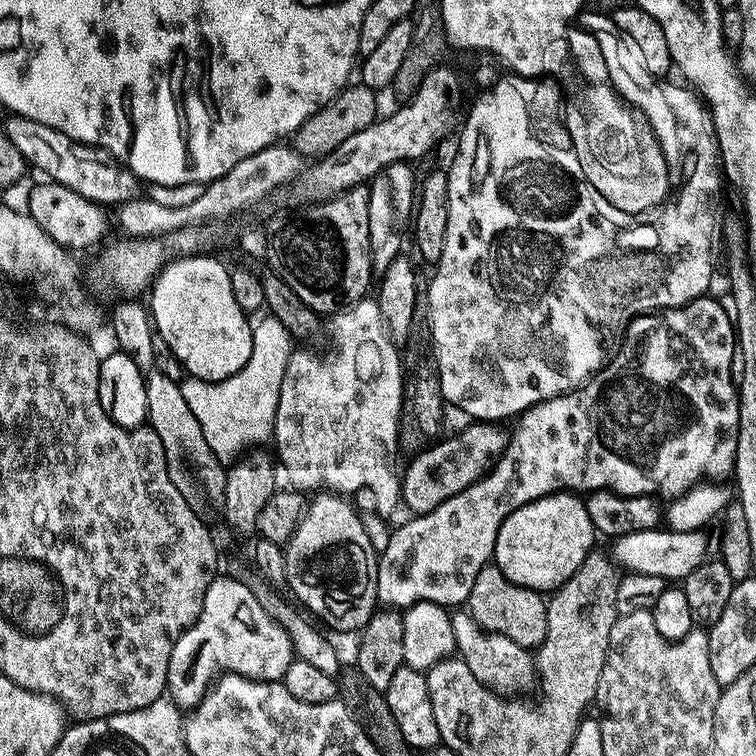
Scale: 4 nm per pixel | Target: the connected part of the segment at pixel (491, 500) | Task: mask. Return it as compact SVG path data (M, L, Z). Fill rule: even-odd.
M705 294L699 296L697 300L692 300L689 304L683 304L681 307L682 311L688 312L686 318L682 318L682 314L676 314L676 318L670 316L672 318L672 328L680 336L664 338L666 332L660 330L660 328L654 328L654 326L660 326L660 324L654 324L654 314L637 316L636 319L630 322L628 331L625 332L618 351L607 361L605 367L601 368L592 379L586 381L583 388L577 388L575 392L570 392L566 396L555 396L550 400L543 400L542 403L535 404L534 407L527 408L525 412L521 412L515 421L515 424L517 423L516 436L514 432L508 447L504 451L504 455L496 461L487 476L483 476L482 479L474 482L466 490L459 492L454 498L442 502L442 506L438 506L434 510L423 514L413 515L409 524L402 525L389 538L388 545L382 548L376 561L378 566L377 601L392 610L403 610L423 600L445 606L463 605L468 599L470 590L474 590L474 578L478 578L478 570L482 570L493 559L496 551L498 530L502 526L502 522L506 522L506 518L510 514L514 514L514 510L526 506L531 500L540 500L543 496L550 496L552 493L561 490L571 490L576 494L587 494L589 492L597 492L600 488L606 488L609 492L617 492L619 496L651 496L660 494L660 491L664 488L668 498L675 498L682 495L687 488L693 488L695 484L701 483L702 478L707 477L704 475L715 464L716 472L720 475L717 477L724 477L722 475L727 470L729 473L729 470L736 463L736 447L738 446L738 384L734 379L734 361L738 356L736 325L733 317L728 316L726 310L722 310L719 299L713 298L711 300L710 297L711 295ZM674 338L678 338L678 348L690 346L692 350L690 352L674 350L676 348L674 346Z

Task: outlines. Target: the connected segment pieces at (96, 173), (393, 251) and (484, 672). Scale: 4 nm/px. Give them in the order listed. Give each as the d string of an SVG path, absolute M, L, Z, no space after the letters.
M15 114L7 117L9 120L2 125L6 138L17 147L20 155L27 163L45 172L47 179L54 184L66 186L66 190L74 190L74 194L82 194L82 198L107 206L119 206L138 196L142 188L141 181L136 179L130 169L121 161L95 146L77 144L66 134L54 130L50 126L42 126L42 122L34 122L25 116Z
M408 162L391 164L373 176L367 185L373 273L383 274L390 262L405 251L404 239L409 239L418 199L418 176L412 173L412 168L413 165Z
M466 610L453 611L450 617L457 655L466 662L474 678L478 678L488 688L501 694L517 693L514 691L519 686L526 686L531 680L533 683L535 661L525 645L513 642L505 635L486 631Z

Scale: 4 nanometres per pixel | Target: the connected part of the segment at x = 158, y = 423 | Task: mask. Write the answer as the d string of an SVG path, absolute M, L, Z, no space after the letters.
M155 370L145 375L144 381L148 407L147 423L162 438L169 461L189 460L196 467L196 472L206 484L207 490L213 492L216 498L223 497L225 465L220 464L218 458L214 458L210 446L206 446L206 438L202 438L202 426L198 426L198 418L194 418L190 406L186 406L186 398L182 398L179 383Z

